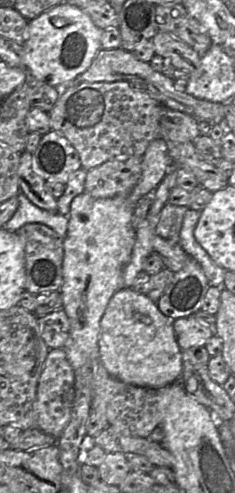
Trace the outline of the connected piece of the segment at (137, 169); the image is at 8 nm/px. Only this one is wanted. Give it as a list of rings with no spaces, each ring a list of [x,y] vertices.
[[[142,159],[111,160],[89,169],[84,192],[94,198],[112,198],[129,192],[140,178]]]

